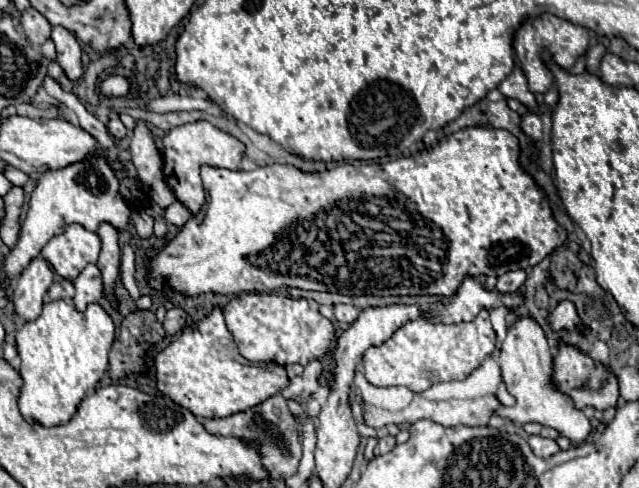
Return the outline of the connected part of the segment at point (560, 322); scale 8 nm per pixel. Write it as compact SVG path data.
M567 300L561 302L551 314L549 314L549 322L555 330L561 328L573 328L577 324L577 310L573 308L573 304L569 304Z

